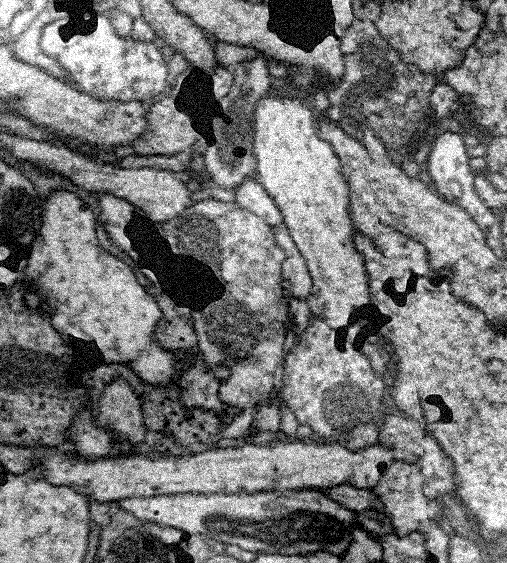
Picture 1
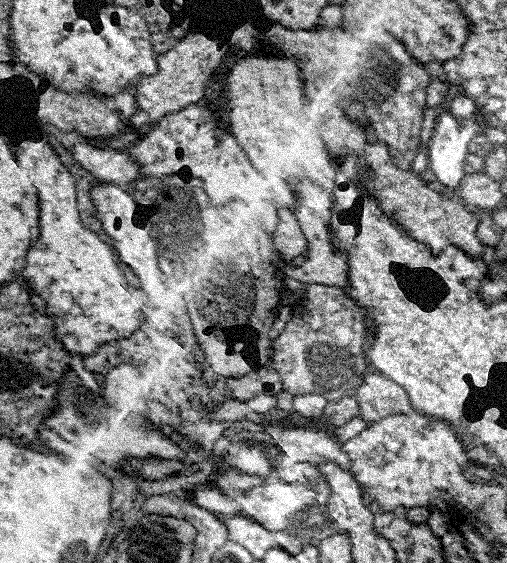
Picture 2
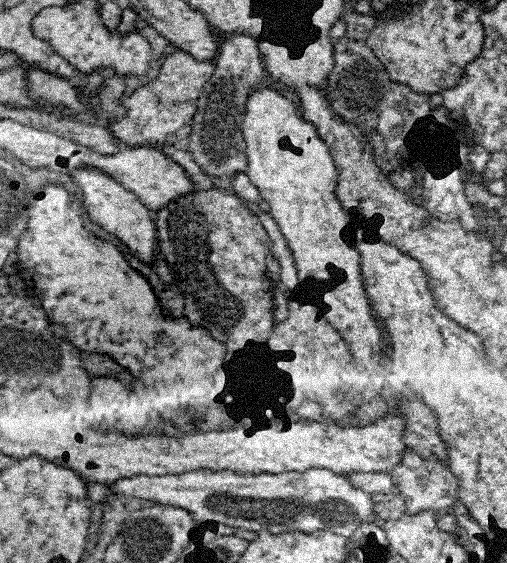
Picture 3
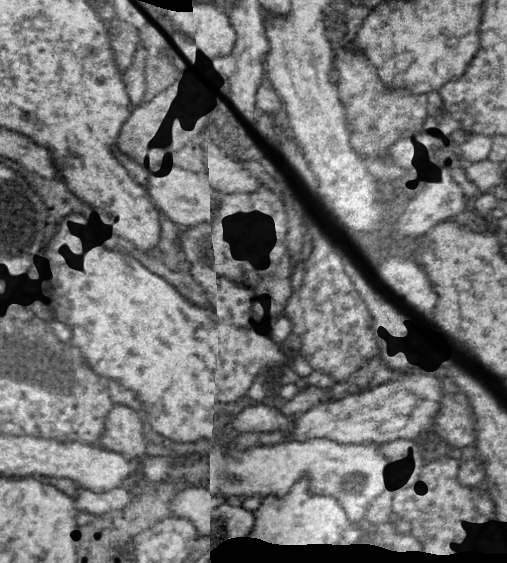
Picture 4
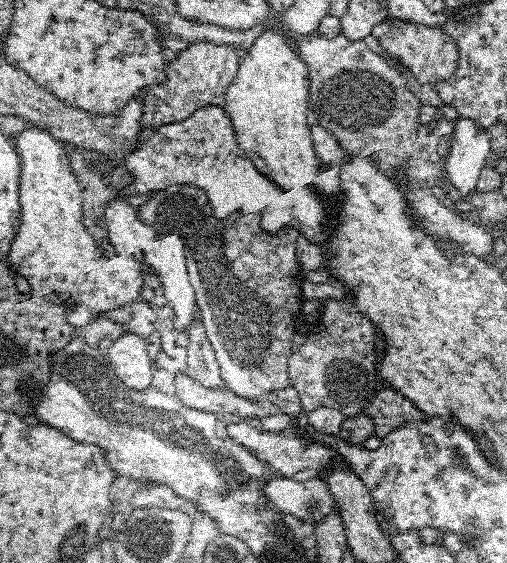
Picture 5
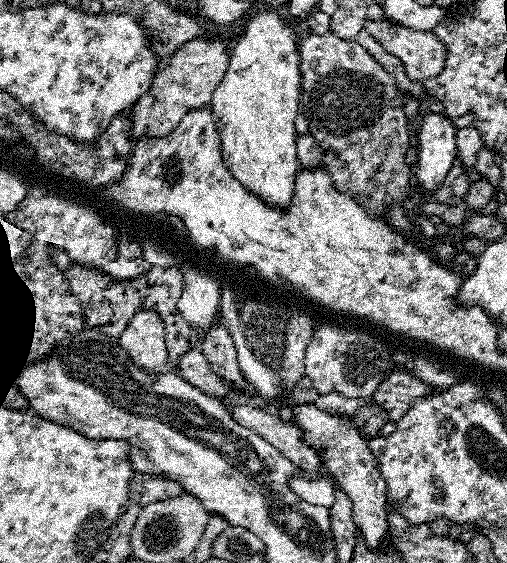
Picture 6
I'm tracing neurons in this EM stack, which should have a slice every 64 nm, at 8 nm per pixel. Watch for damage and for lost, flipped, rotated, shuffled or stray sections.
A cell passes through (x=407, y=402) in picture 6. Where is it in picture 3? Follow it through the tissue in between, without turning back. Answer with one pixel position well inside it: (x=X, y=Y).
(x=422, y=436)

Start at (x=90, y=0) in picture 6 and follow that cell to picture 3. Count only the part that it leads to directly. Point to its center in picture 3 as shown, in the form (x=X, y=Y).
(x=111, y=13)

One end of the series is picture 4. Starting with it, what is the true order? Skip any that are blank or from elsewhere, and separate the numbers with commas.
4, 3, 1, 2, 5, 6

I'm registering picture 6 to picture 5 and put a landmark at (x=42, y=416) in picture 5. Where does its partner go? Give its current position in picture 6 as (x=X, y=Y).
(x=53, y=412)

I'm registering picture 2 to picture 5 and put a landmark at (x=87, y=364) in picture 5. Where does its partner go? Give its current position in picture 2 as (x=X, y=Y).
(x=82, y=388)

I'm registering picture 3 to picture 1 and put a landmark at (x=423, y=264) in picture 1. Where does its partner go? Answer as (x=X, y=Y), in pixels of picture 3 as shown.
(x=419, y=281)

